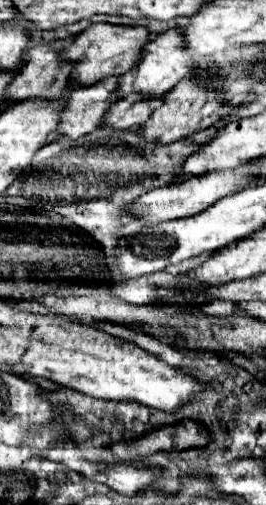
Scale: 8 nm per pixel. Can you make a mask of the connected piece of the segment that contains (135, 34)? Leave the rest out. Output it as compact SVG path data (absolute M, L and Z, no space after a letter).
M109 22L91 24L63 52L65 58L75 64L71 82L89 86L107 76L121 76L129 72L133 66L137 66L137 56L149 42L149 36L151 34L145 26L123 26L123 24L109 24Z

